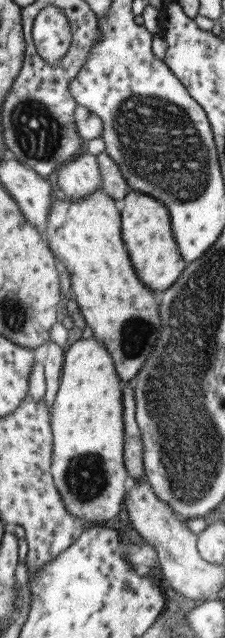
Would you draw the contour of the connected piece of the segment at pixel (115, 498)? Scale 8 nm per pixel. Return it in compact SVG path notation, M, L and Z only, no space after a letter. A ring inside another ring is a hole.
M95 337L79 339L64 349L59 388L52 406L51 474L65 508L88 526L117 515L125 497L127 469L123 455L123 390L115 362Z

